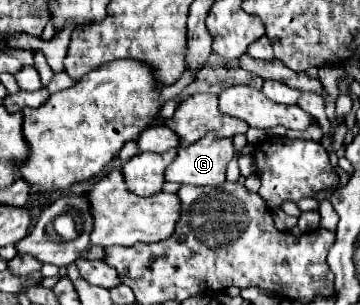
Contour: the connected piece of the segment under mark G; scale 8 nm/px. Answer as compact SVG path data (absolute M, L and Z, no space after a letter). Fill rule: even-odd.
M209 132L203 140L179 150L175 162L167 168L167 182L193 186L219 186L235 148L231 138L217 138Z

